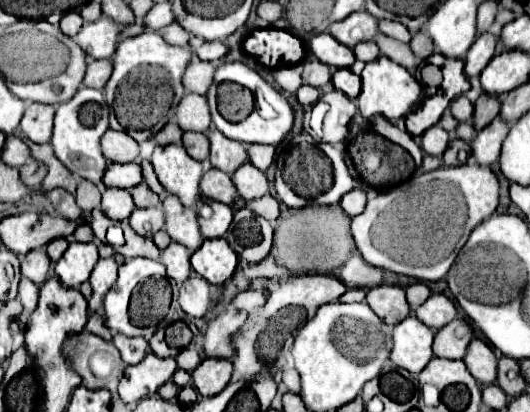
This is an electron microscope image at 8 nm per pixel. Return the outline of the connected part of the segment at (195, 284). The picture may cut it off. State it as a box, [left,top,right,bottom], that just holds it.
[179,275,210,319]

